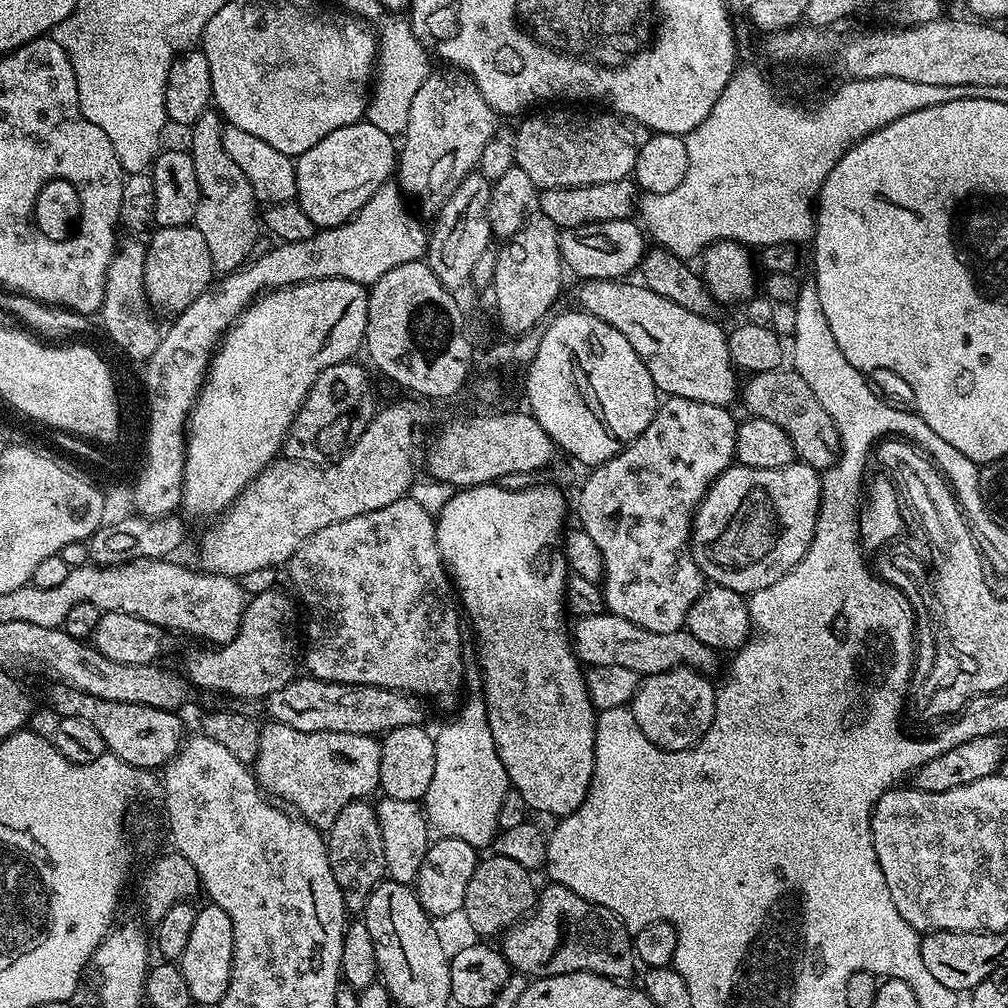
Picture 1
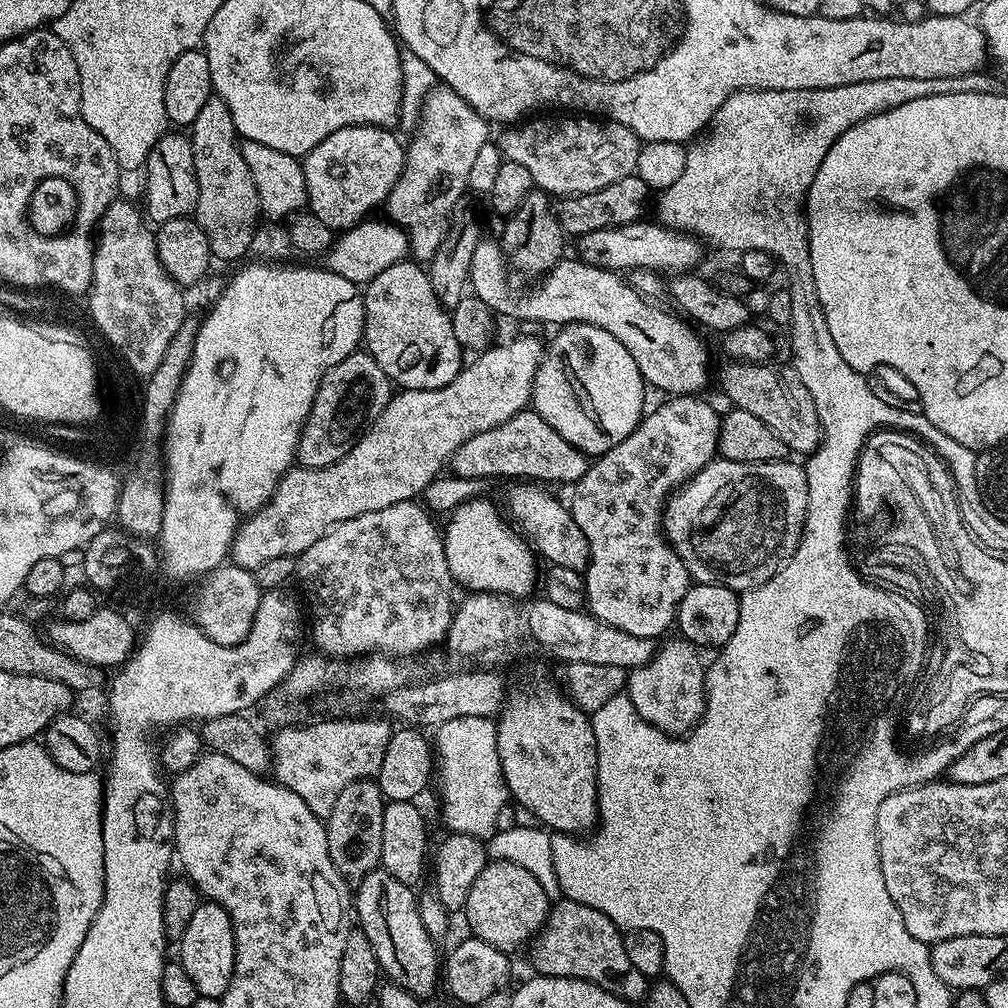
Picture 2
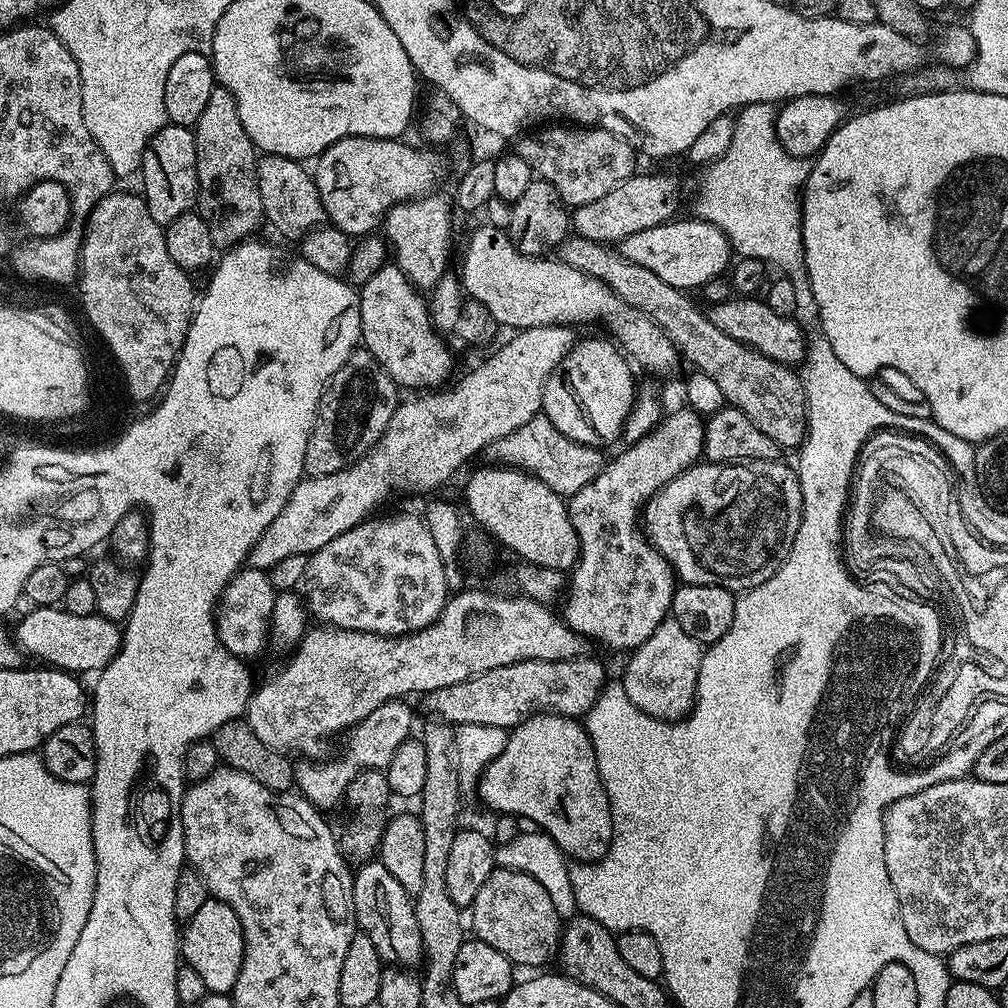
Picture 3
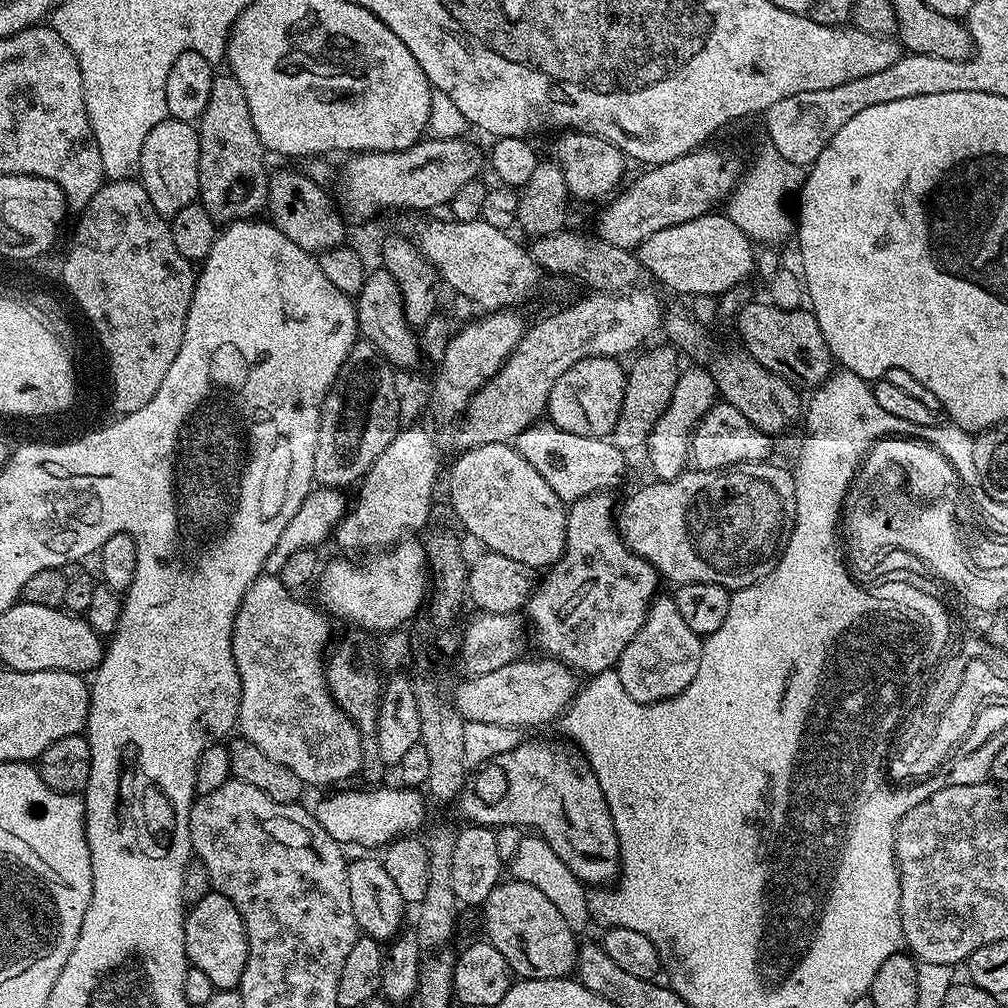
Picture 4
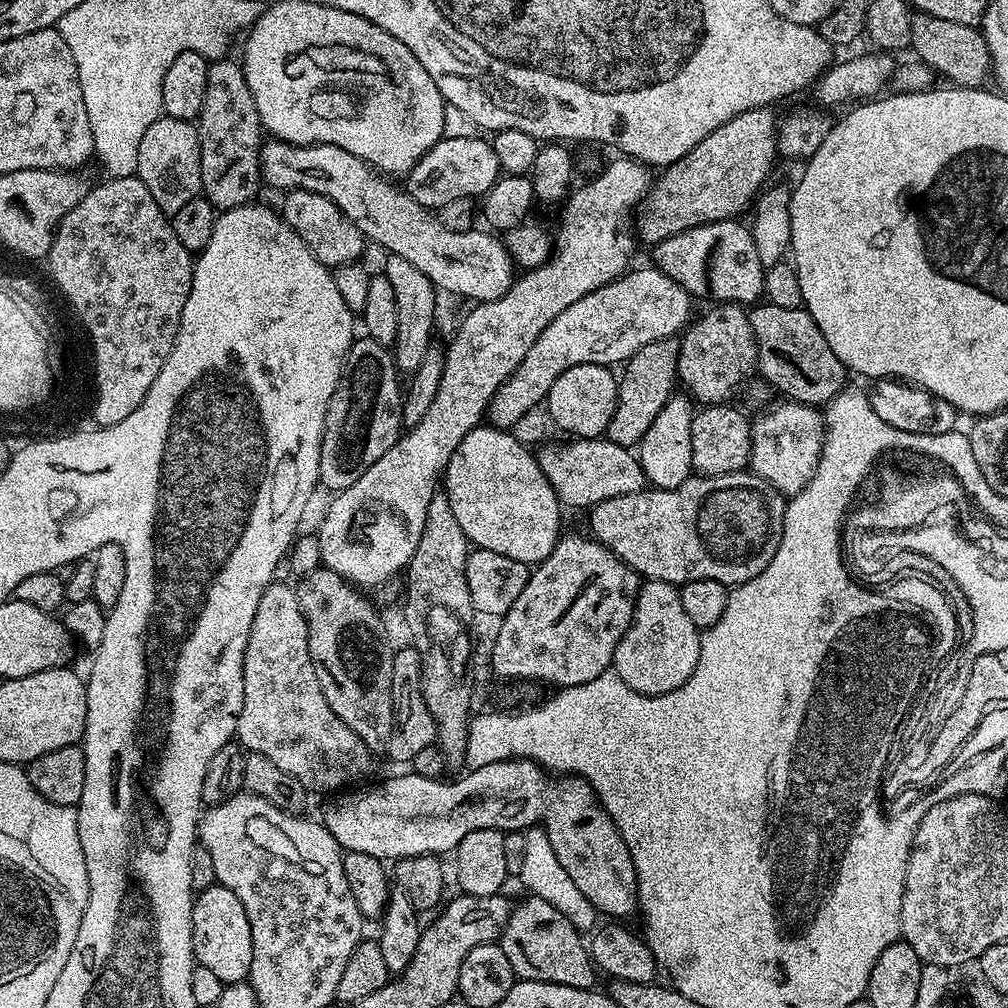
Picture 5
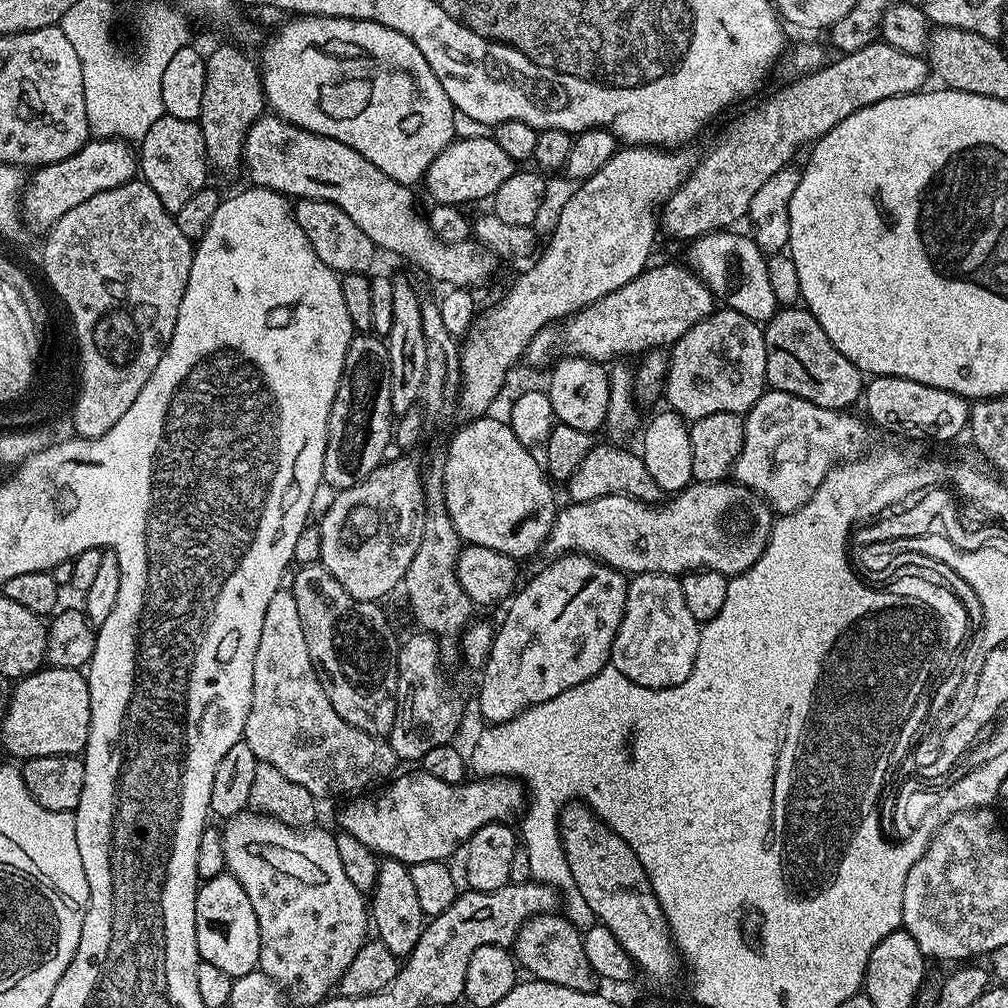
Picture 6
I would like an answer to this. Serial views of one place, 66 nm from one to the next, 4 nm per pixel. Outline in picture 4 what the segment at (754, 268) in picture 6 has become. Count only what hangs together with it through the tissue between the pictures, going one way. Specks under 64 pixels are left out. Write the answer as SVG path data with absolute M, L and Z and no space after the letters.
M713 210L704 216L694 218L690 222L682 222L682 226L670 226L666 230L658 230L658 234L650 234L646 242L638 249L640 264L649 277L653 276L660 284L665 284L672 292L681 292L684 296L713 296L719 298L732 287L743 285L747 276L754 272L757 253L753 241L748 239L727 214Z

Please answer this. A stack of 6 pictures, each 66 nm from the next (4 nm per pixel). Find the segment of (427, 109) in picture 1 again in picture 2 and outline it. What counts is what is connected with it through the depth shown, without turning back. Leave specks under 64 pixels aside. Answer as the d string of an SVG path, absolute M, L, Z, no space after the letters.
M447 86L433 87L424 97L422 107L424 109L420 112L420 129L416 132L416 141L412 145L410 143L407 145L404 173L400 175L400 181L392 187L386 201L386 209L388 208L387 215L392 222L407 232L411 255L417 261L431 262L440 249L444 237L449 235L452 210L464 192L469 191L470 166L474 166L475 160L478 159L478 150L482 150L482 146L489 143L490 124L480 111L470 107L453 88Z

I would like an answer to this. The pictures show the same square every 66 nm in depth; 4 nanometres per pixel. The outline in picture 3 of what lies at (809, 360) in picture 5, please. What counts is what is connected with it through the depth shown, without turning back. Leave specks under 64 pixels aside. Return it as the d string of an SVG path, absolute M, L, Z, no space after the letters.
M760 298L731 299L707 309L710 322L718 326L722 334L730 334L730 338L748 345L753 352L760 352L766 358L779 364L803 365L804 354L808 351L809 337L804 336L805 329L799 320L791 316L779 316Z

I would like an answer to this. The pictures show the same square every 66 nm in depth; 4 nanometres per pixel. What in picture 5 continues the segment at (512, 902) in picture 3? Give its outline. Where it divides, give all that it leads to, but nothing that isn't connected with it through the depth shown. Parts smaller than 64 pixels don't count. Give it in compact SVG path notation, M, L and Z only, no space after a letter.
M529 895L526 899L528 900L513 907L498 941L517 977L522 980L595 989L598 972L589 955L585 937L550 902L534 895Z

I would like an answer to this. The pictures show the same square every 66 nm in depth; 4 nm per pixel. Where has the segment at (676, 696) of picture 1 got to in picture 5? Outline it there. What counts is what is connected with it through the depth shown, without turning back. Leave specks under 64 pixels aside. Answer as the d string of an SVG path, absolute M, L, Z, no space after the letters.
M645 579L636 595L632 625L614 650L612 668L638 694L670 694L670 690L678 690L694 674L700 657L701 635L701 629L680 608L680 588L661 580Z

